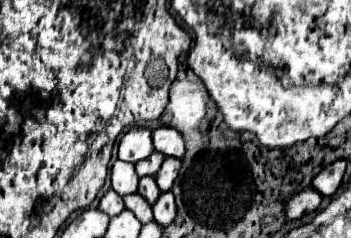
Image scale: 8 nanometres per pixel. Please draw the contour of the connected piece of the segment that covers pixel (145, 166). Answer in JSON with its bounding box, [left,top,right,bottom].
[136,151,164,177]

